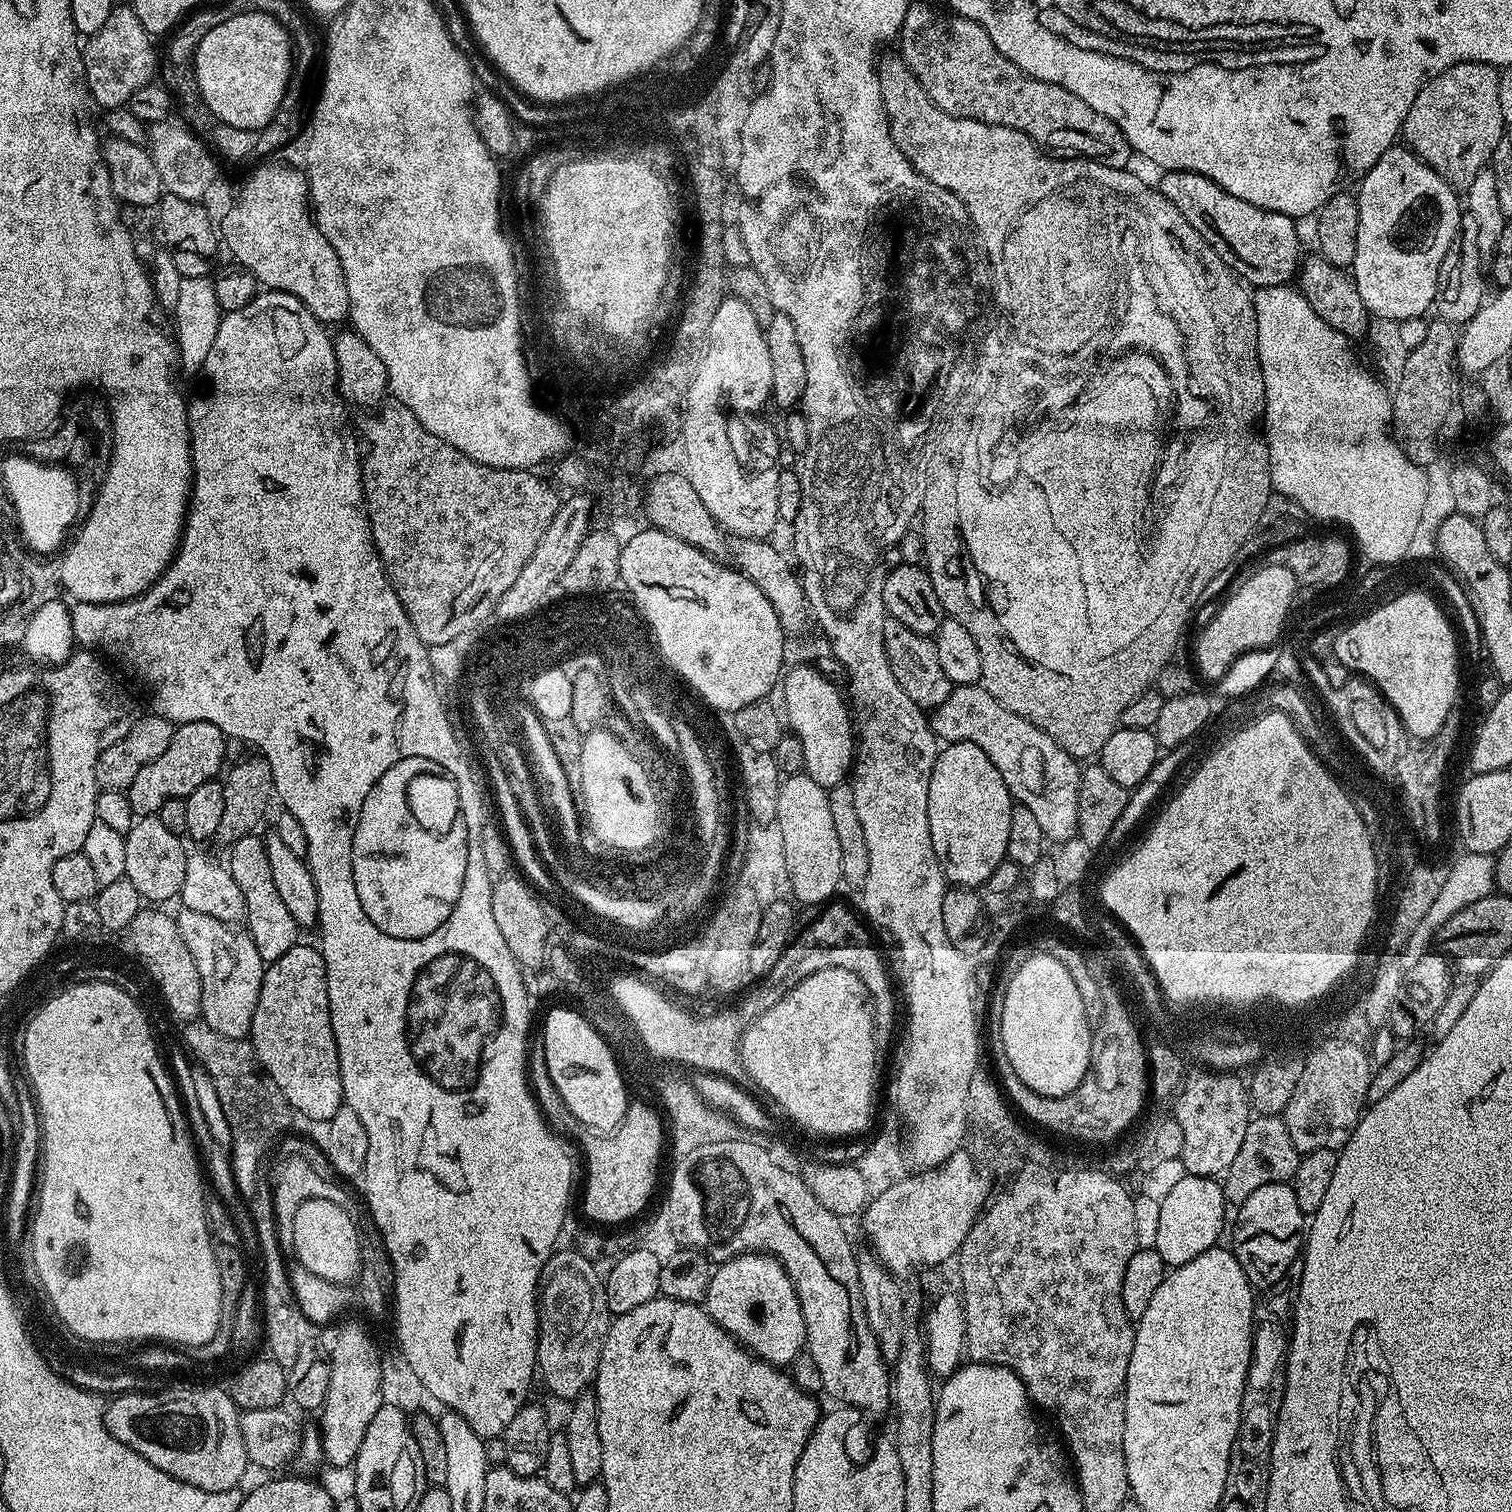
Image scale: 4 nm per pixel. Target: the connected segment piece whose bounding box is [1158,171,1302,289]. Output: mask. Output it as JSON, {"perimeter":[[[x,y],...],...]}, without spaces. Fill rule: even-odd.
{"perimeter":[[[1165,171],[1158,190],[1202,234],[1202,238],[1226,262],[1245,285],[1253,289],[1288,284],[1302,263],[1297,221],[1286,214],[1271,212],[1234,198],[1222,186],[1197,172]]]}

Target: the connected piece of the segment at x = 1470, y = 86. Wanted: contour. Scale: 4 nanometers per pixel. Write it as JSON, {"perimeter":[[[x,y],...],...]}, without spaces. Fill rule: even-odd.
{"perimeter":[[[1478,62],[1455,64],[1422,86],[1418,98],[1414,98],[1414,106],[1410,106],[1410,114],[1406,114],[1402,129],[1403,143],[1454,189],[1468,189],[1480,171],[1489,167],[1494,150],[1502,138],[1506,125],[1502,118],[1502,106],[1498,102],[1499,81],[1500,72],[1493,65]]]}

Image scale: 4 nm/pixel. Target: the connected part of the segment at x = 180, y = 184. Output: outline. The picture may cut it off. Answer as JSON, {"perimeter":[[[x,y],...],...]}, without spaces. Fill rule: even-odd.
{"perimeter":[[[171,119],[163,120],[157,124],[147,125],[148,138],[146,147],[150,158],[153,159],[155,169],[158,170],[158,175],[163,184],[163,191],[170,195],[177,195],[180,198],[201,201],[206,190],[209,189],[213,183],[218,180],[216,174],[216,164],[212,161],[214,159],[213,153],[210,151],[209,145],[196,132],[192,131],[183,123],[177,122],[172,124]]]}

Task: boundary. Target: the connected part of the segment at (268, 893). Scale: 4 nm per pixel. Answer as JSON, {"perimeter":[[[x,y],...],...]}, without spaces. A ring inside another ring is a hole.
{"perimeter":[[[259,835],[243,836],[231,844],[232,852],[226,859],[228,873],[238,882],[238,890],[242,890],[244,899],[244,919],[248,937],[254,942],[254,950],[265,962],[282,958],[286,950],[298,943],[298,925],[294,922],[294,914],[286,910],[278,889],[274,886],[274,877],[270,875],[270,862],[266,859],[266,846]]]}

